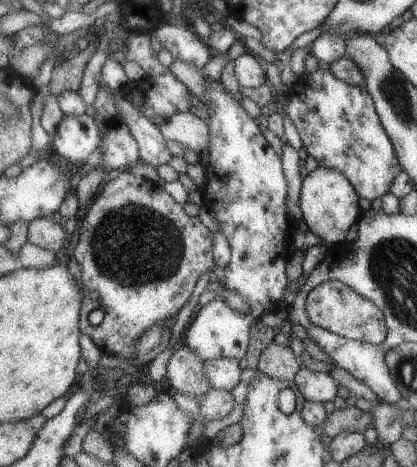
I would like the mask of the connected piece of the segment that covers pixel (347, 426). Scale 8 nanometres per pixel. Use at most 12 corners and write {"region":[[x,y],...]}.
{"region":[[373,410],[333,412],[321,431],[335,439],[375,428]]}

